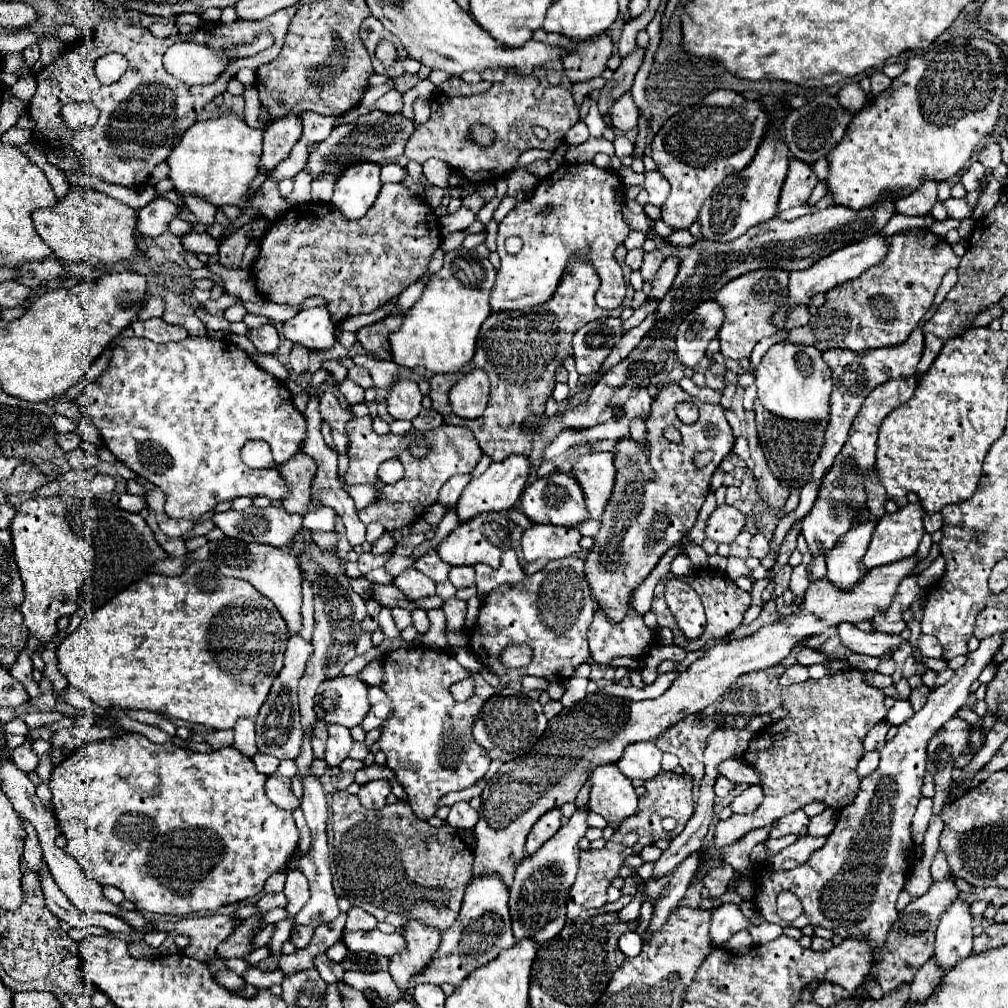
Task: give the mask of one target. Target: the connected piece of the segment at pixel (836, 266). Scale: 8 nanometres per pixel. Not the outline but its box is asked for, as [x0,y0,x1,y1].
[789,234,889,304]

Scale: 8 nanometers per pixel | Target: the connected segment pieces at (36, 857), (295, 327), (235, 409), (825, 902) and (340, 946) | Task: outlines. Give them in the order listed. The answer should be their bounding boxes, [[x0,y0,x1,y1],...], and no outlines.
[[23,822,43,874],[283,306,337,352],[77,336,307,522],[755,634,1001,968],[325,942,349,962]]

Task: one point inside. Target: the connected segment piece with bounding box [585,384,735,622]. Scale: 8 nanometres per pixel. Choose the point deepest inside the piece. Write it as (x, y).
(658, 493)

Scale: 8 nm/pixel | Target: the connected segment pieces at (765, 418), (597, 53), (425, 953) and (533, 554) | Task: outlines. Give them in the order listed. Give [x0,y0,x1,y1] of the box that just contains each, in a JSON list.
[[755,402,827,488],[563,34,613,82],[389,922,441,990],[521,524,583,562]]

